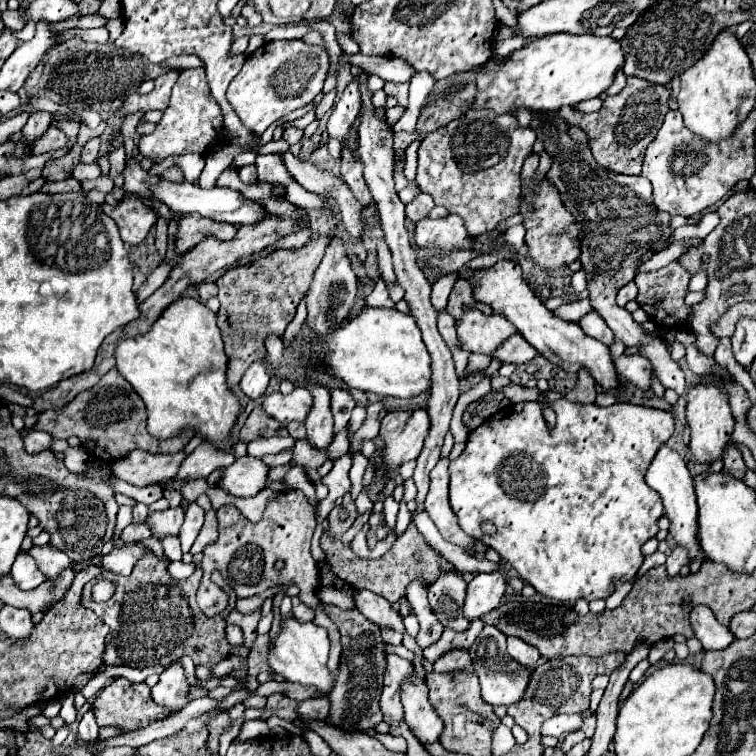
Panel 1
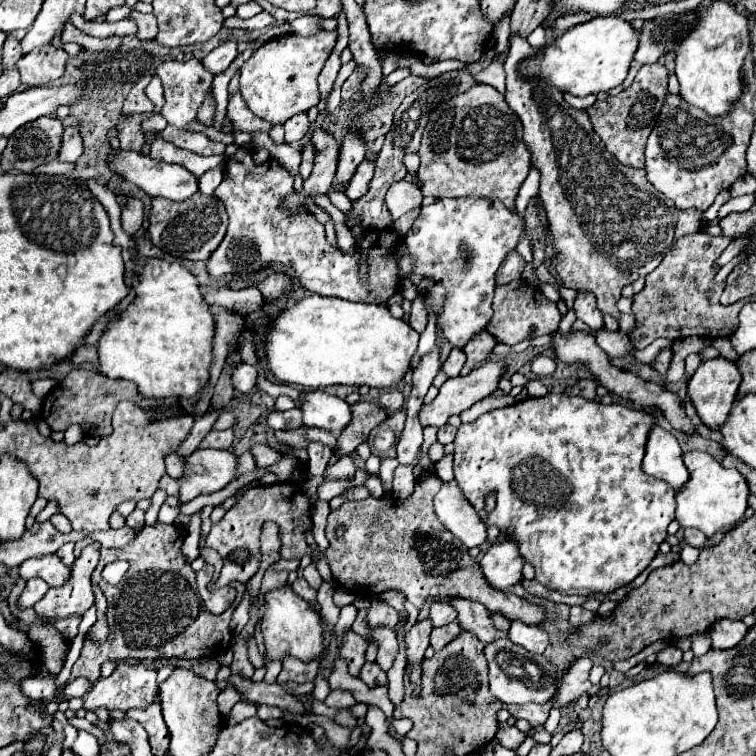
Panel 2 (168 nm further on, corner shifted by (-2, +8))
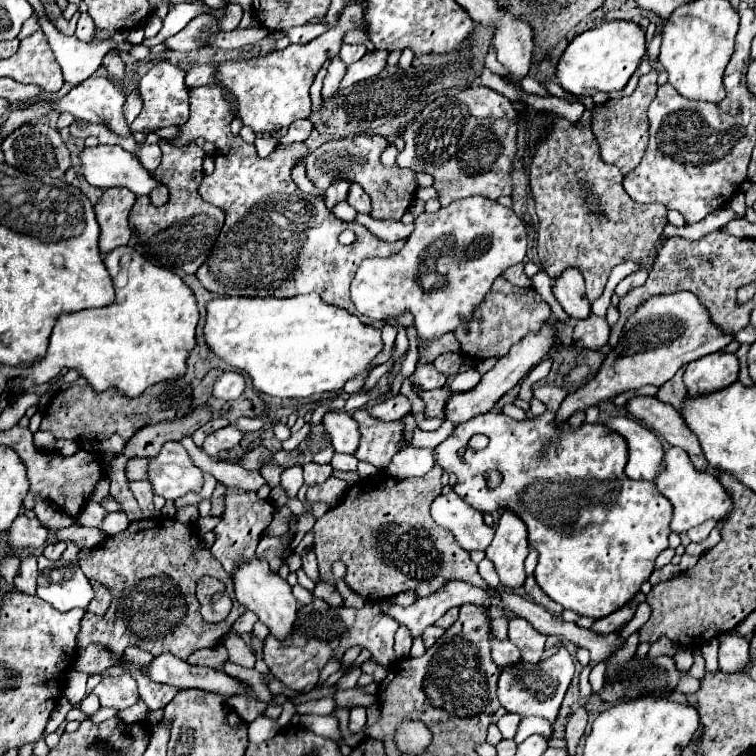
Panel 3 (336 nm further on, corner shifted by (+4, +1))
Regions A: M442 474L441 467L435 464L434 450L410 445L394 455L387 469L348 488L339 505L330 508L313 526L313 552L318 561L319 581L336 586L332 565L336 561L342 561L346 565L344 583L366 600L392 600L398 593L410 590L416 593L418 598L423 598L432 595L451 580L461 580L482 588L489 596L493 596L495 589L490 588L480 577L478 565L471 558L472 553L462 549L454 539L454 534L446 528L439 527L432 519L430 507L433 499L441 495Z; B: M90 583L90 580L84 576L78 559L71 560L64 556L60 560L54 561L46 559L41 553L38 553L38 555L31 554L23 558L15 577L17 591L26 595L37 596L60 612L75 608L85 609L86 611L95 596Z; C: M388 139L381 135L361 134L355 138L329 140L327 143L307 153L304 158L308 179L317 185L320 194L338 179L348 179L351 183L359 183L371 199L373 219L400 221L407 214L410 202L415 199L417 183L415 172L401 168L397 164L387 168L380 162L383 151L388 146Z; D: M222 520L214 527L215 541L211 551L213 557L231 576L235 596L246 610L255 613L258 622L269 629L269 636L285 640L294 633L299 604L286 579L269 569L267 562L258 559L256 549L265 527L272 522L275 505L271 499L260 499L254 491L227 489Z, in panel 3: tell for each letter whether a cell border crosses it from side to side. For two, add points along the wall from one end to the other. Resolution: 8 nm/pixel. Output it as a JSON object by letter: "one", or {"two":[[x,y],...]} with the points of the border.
{"A":{"two":[[435,464],[421,476],[393,478],[384,470]]},"B":{"two":[[37,555],[36,575],[36,595]]},"C":"one","D":{"two":[[254,555],[251,559],[242,562],[233,571],[232,576]]}}

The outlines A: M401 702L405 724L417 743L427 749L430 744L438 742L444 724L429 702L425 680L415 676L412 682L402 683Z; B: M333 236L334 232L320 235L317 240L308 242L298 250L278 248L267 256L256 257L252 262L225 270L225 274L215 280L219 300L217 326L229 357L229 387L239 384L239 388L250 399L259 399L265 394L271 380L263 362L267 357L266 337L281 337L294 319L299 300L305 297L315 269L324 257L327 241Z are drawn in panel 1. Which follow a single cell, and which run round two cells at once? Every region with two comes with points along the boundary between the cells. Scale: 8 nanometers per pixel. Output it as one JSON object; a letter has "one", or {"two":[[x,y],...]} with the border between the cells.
{"A":"one","B":{"two":[[262,361],[254,361],[245,370],[239,383]]}}

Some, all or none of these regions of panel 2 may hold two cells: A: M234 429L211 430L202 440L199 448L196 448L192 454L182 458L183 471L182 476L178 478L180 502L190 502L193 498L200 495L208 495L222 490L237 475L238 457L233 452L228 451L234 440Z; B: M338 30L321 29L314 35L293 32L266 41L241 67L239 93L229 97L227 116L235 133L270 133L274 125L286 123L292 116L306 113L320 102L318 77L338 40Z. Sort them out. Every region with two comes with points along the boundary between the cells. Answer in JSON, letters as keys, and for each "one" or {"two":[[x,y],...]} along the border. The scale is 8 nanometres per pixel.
{"A":{"two":[[200,447],[214,448],[227,450]]},"B":{"two":[[239,92],[245,105],[272,126]]}}

